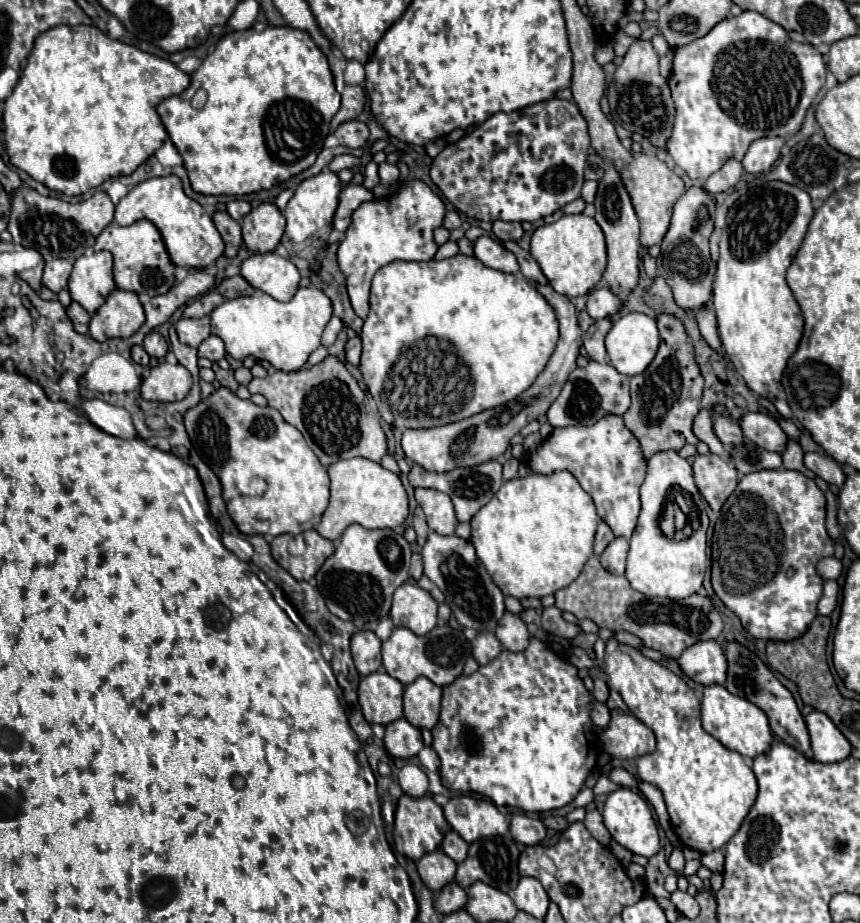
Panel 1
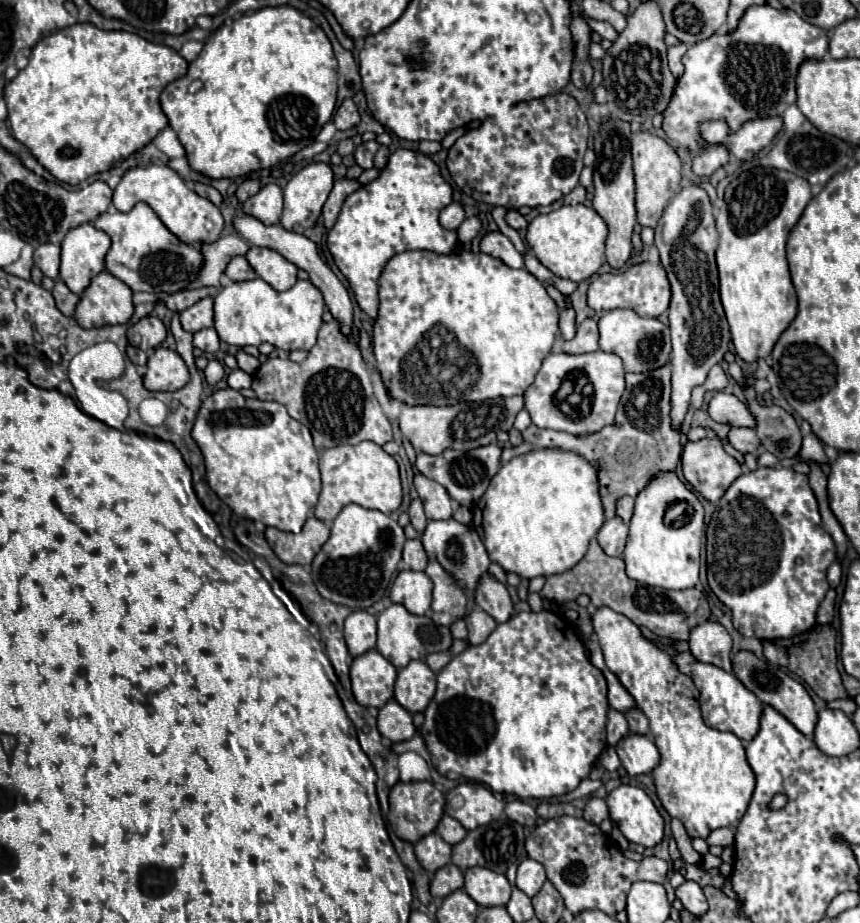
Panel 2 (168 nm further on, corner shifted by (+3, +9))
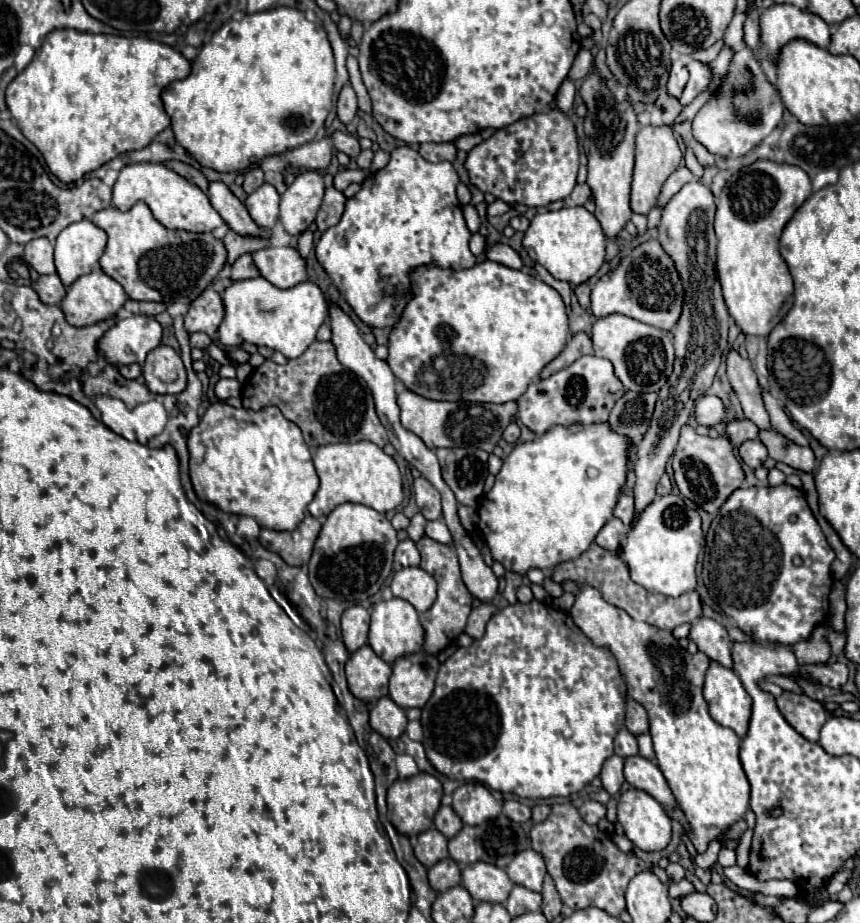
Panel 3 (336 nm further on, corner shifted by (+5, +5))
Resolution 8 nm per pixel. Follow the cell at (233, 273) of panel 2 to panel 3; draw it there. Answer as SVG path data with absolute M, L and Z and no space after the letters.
M247 253L247 255L241 255L235 263L233 263L233 273L231 273L231 279L233 281L239 281L239 279L253 279L259 275L259 269L255 267L255 261L253 261L253 255Z

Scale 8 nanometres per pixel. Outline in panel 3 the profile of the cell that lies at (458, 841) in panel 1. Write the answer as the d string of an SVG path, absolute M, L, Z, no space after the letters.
M441 805L439 811L435 813L433 827L439 829L447 839L451 839L451 837L455 837L461 831L463 821L459 819L459 815L453 811L451 805Z

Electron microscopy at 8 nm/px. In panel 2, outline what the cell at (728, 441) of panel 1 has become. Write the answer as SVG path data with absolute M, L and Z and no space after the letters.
M731 427L727 439L741 453L755 453L757 447L761 447L757 433L753 429L747 429L747 427Z

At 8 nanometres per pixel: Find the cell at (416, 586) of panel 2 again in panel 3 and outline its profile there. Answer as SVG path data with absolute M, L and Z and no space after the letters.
M405 567L393 575L391 591L395 597L409 601L419 613L423 613L435 603L437 581L421 567Z

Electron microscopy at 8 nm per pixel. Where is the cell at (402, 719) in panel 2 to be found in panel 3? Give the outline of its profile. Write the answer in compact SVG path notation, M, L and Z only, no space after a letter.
M381 697L369 713L369 723L385 739L395 739L405 731L407 717L391 697Z

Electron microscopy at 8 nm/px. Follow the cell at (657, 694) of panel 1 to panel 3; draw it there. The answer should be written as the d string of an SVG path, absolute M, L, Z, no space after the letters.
M583 585L579 593L575 595L575 603L571 607L571 617L575 625L593 639L595 645L607 645L617 663L623 671L623 677L627 681L629 697L633 697L637 703L643 703L643 707L649 713L651 723L651 737L653 747L657 755L657 765L661 773L665 775L679 807L683 809L693 833L691 843L695 845L697 853L705 853L709 841L719 839L733 823L743 819L750 801L750 784L743 775L743 767L739 763L739 743L741 739L727 727L721 727L715 723L707 713L707 703L703 699L703 677L709 667L709 657L701 651L689 653L681 647L681 643L673 637L671 631L663 631L659 627L653 627L643 621L635 621L627 615L627 611L611 605L603 599L603 595L591 587Z

